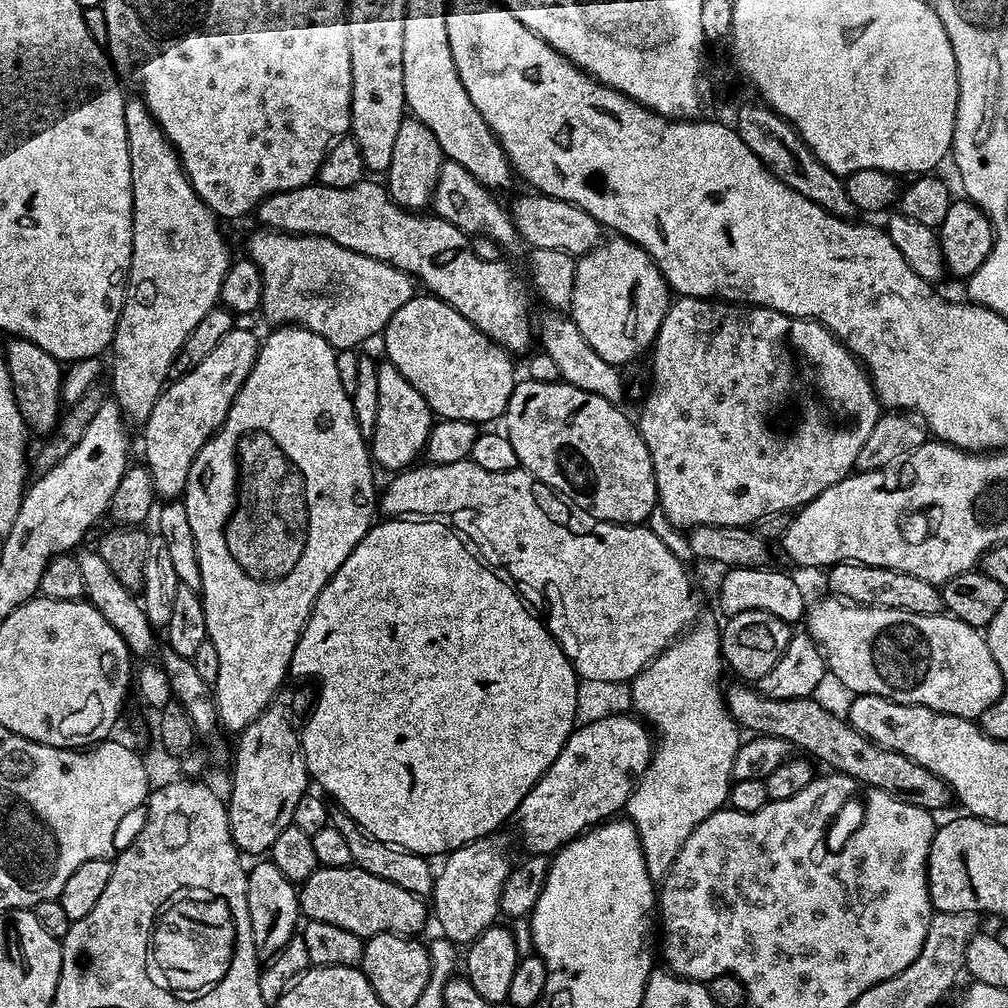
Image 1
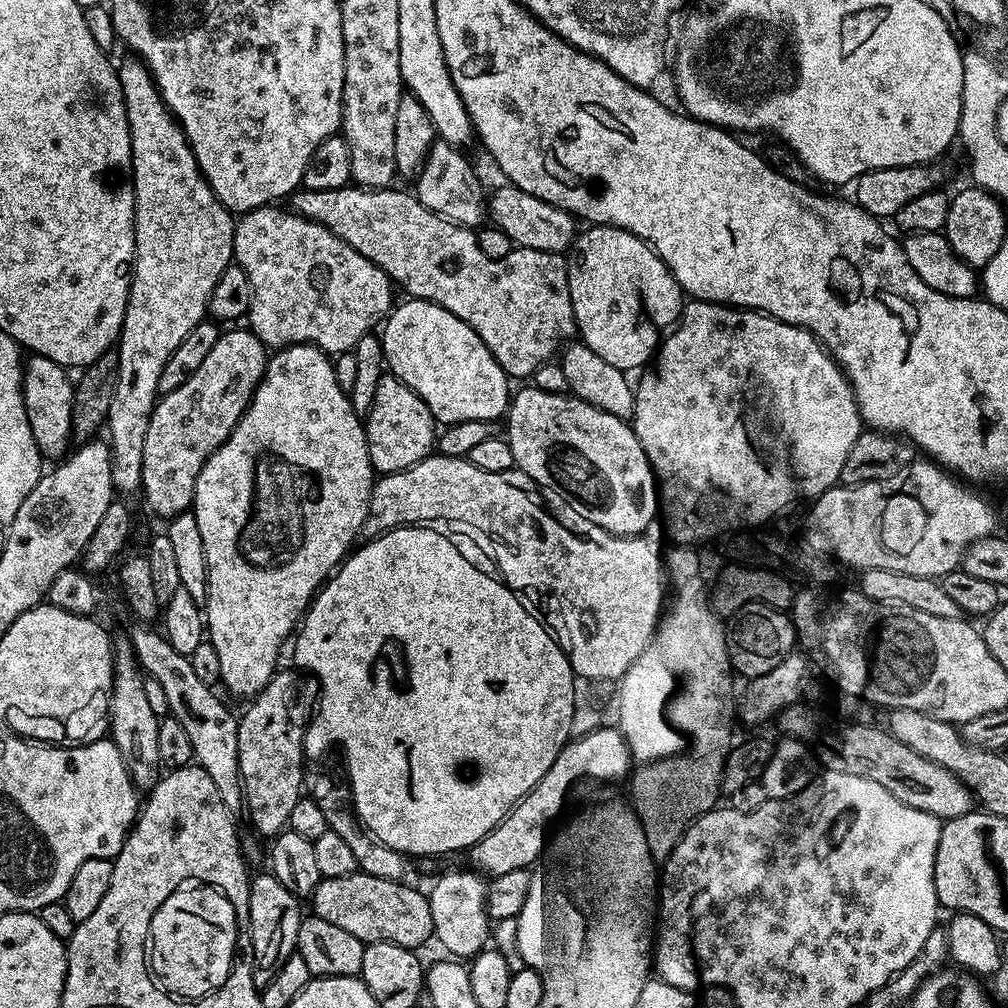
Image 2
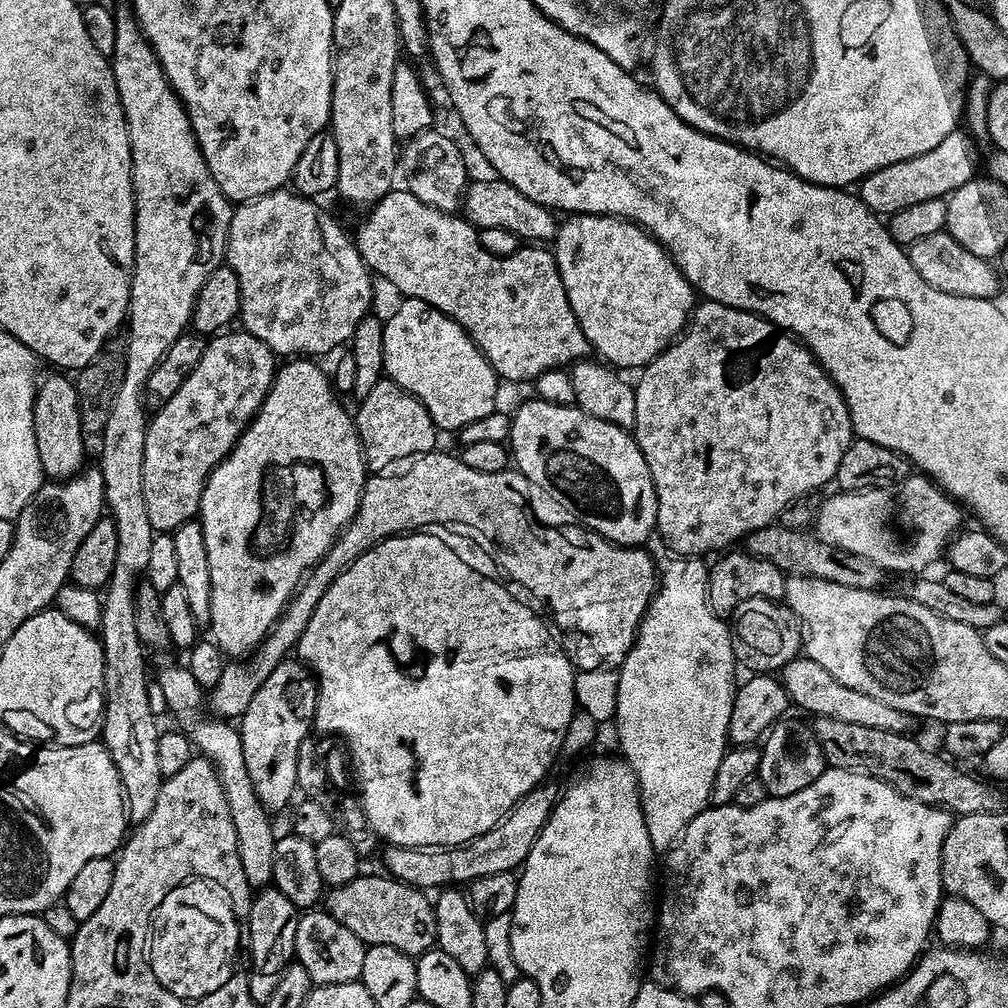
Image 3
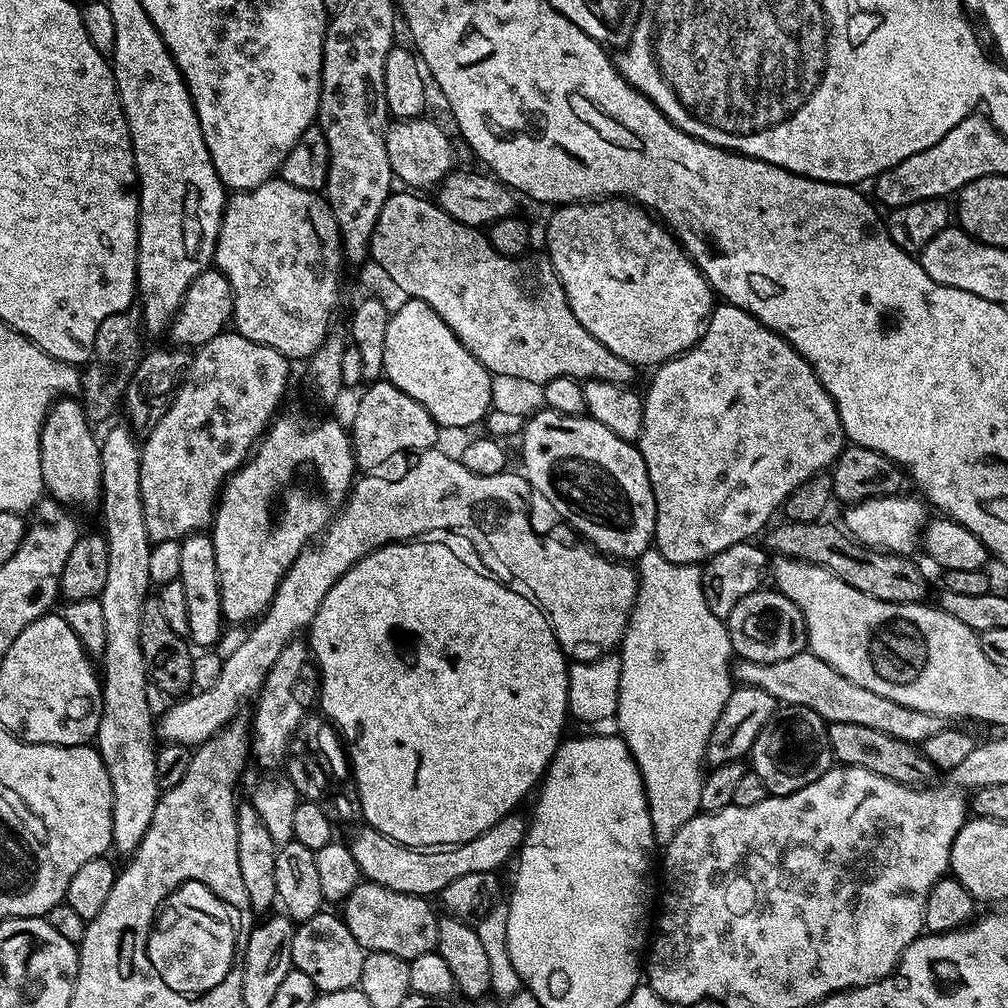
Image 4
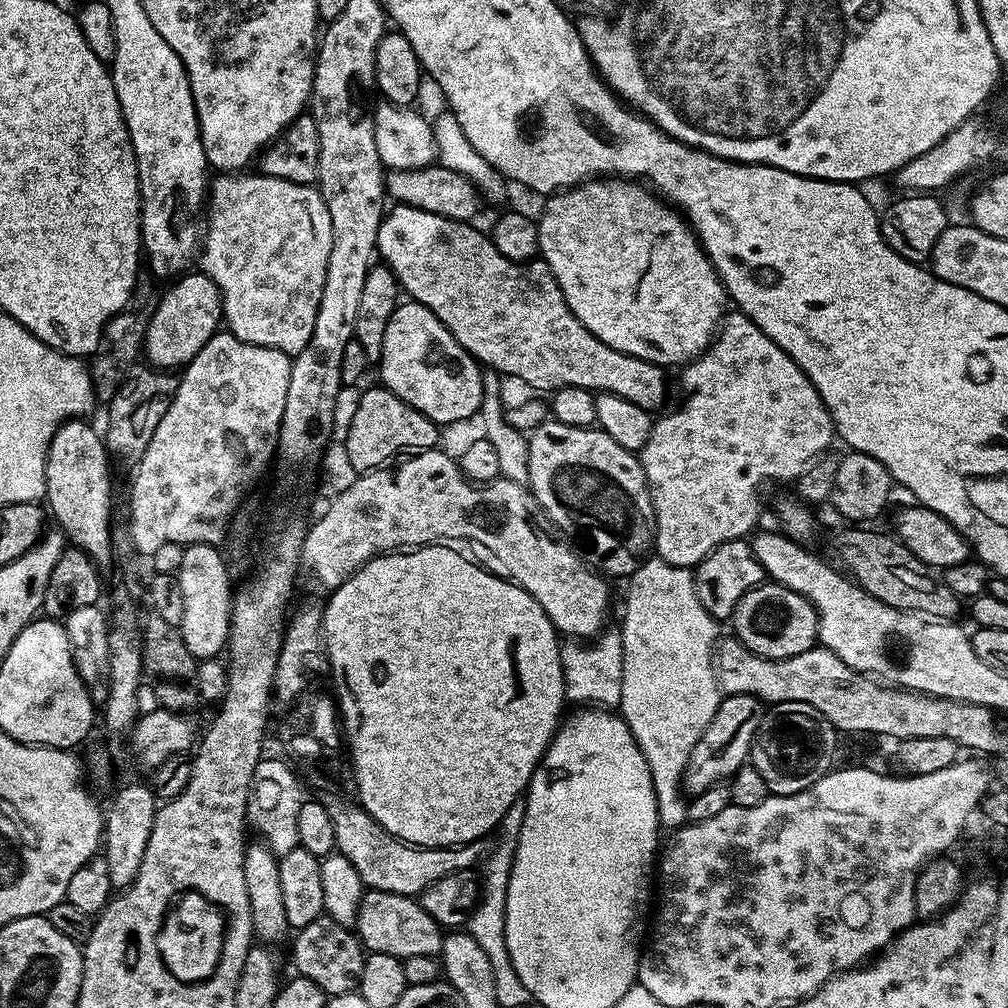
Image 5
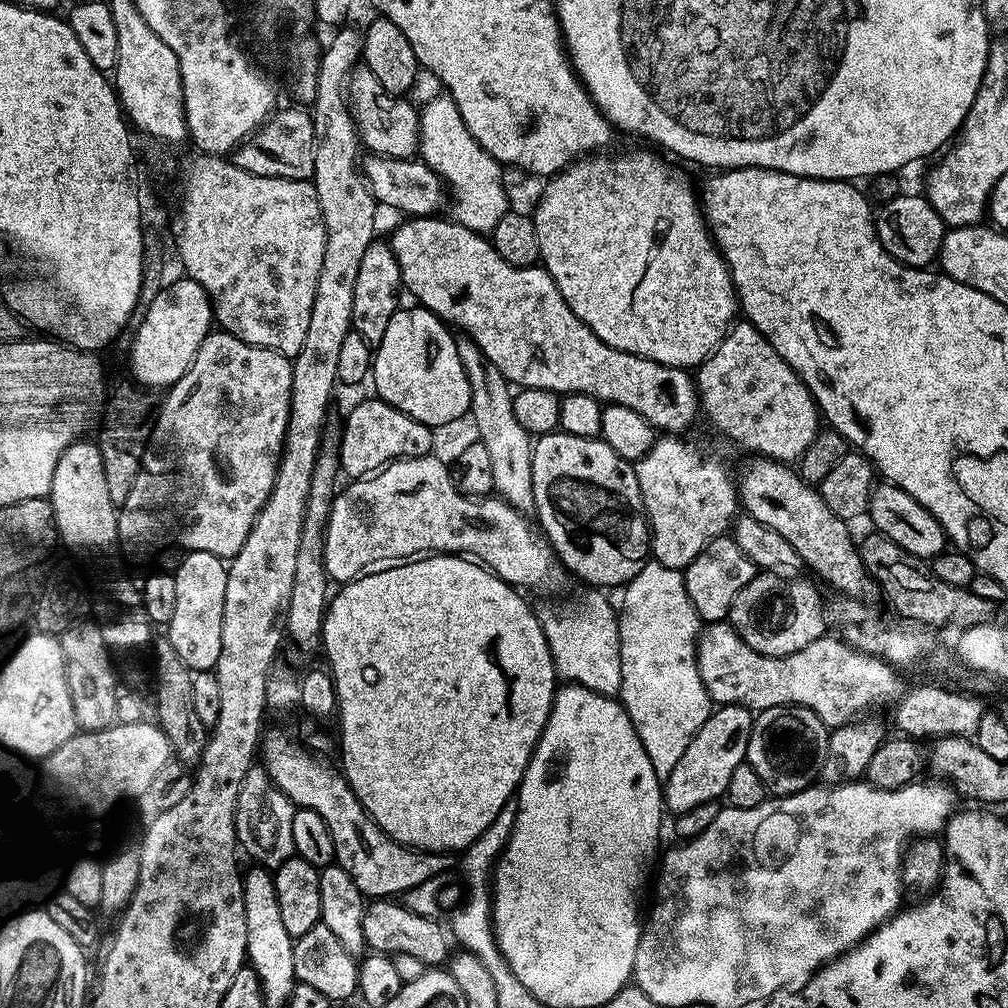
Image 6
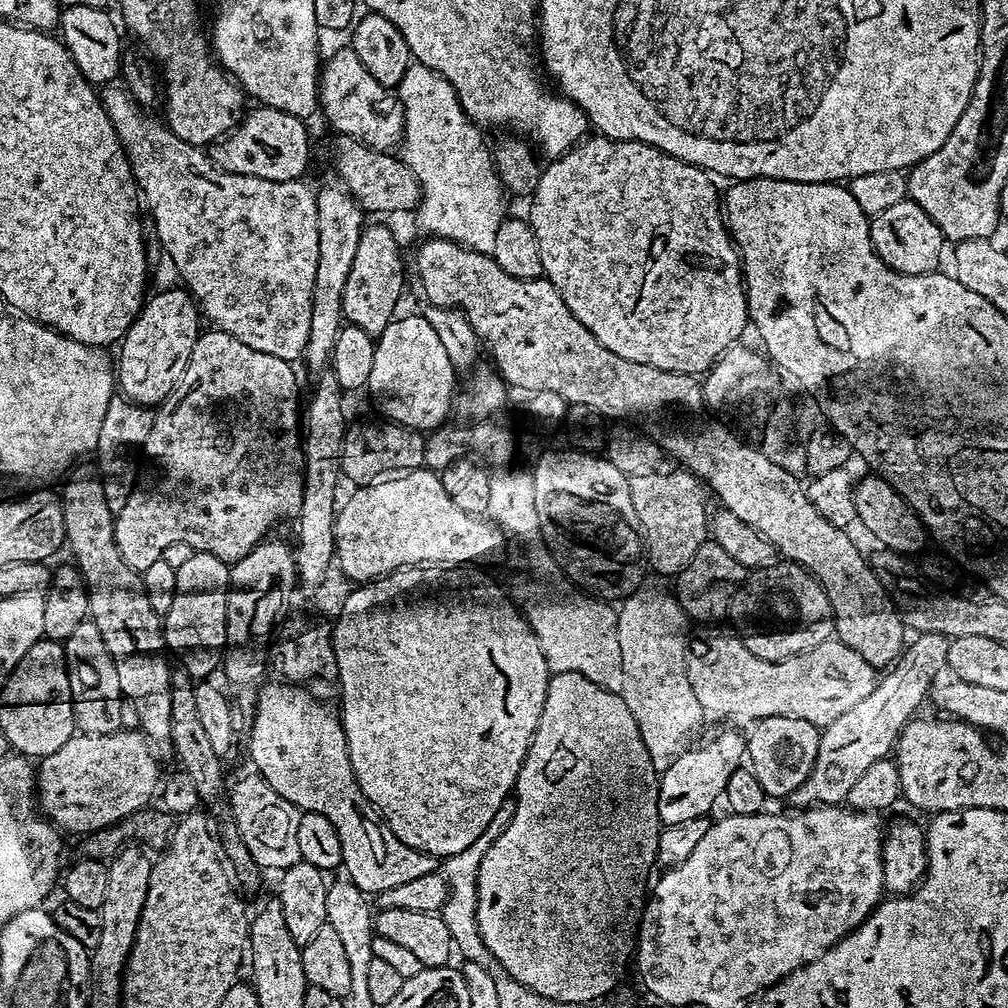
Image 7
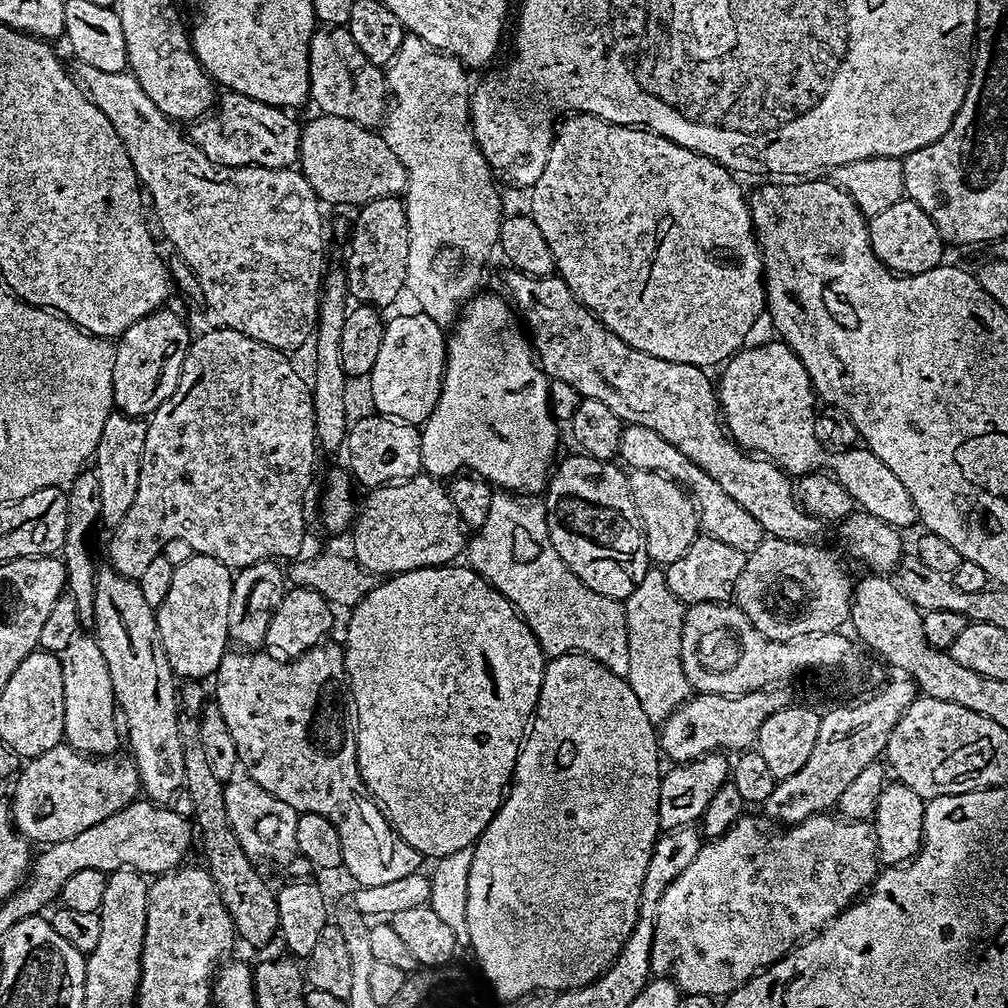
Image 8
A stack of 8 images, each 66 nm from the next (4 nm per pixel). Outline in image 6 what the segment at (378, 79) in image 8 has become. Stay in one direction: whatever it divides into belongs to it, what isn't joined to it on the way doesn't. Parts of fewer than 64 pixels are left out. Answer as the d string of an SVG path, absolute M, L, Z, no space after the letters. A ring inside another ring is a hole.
M363 66L353 68L351 76L346 81L346 96L350 101L352 119L355 120L356 128L360 131L363 147L369 153L388 156L392 160L406 160L417 155L420 146L420 117L417 105L412 105L408 98L391 96L382 86L382 82L374 78L372 71Z

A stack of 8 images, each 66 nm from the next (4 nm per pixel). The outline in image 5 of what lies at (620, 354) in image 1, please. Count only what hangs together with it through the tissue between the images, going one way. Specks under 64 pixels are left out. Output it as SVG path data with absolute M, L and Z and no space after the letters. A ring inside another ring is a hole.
M593 178L585 180L583 184L577 184L575 188L565 188L555 194L549 195L544 204L544 209L538 215L538 242L540 243L539 255L550 266L570 310L606 346L618 350L627 356L642 358L651 364L669 366L677 364L683 366L696 359L707 349L717 335L722 321L725 319L724 304L726 305L726 293L724 284L718 278L714 266L708 261L704 247L696 238L696 233L688 226L687 220L671 204L665 202L651 187L637 182L632 178Z

